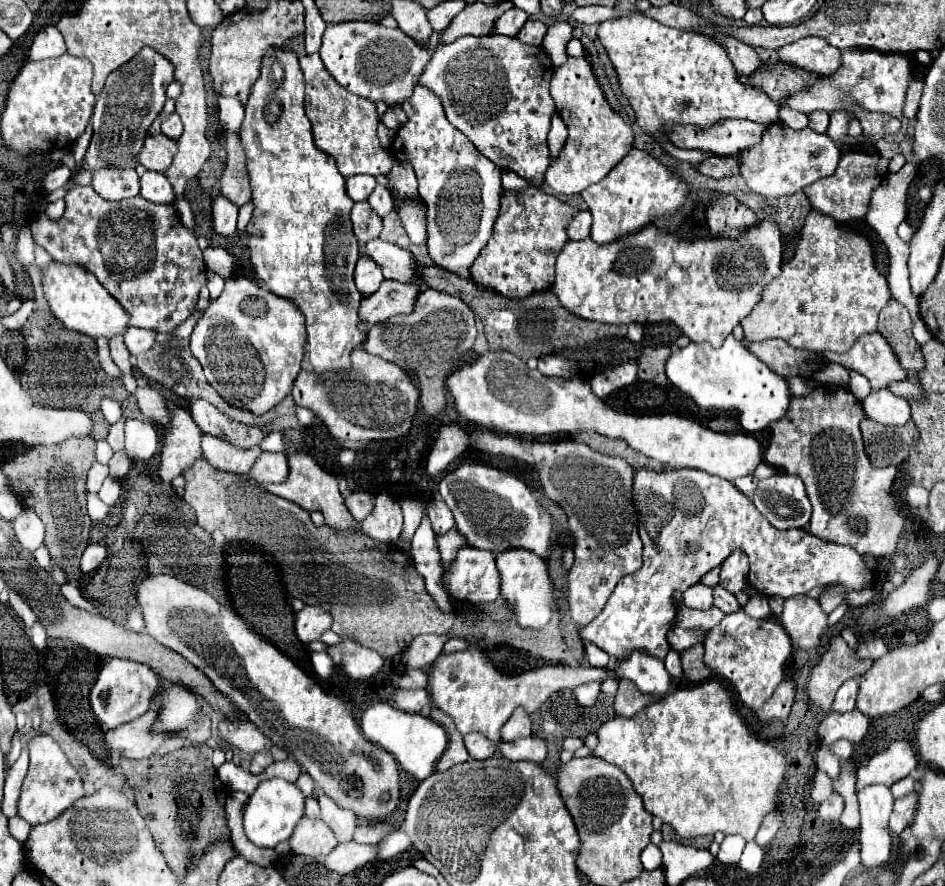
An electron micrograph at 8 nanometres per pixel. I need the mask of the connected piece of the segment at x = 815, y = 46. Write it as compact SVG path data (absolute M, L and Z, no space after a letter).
M803 37L795 43L783 45L777 55L781 63L797 65L809 73L833 73L841 65L839 49L821 37Z

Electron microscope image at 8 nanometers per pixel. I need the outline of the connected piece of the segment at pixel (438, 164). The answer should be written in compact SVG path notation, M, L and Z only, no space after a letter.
M415 85L415 93L403 103L403 111L407 113L407 123L397 131L391 153L397 161L405 161L415 169L419 181L419 195L427 203L429 255L435 265L447 271L465 273L493 235L493 225L495 225L495 217L499 215L499 199L503 191L501 167L495 165L491 159L487 159L481 151L477 151L475 145L447 121L439 97L435 97L429 89Z

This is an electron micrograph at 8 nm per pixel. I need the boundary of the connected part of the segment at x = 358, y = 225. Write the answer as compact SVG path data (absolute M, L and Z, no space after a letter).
M367 201L353 205L351 223L353 223L355 237L361 245L371 239L377 239L381 233L381 217L371 209L371 205Z

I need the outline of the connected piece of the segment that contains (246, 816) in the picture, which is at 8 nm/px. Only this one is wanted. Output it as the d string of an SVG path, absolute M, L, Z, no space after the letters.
M267 779L259 783L243 809L243 827L249 841L253 841L257 847L275 847L277 843L287 841L297 821L303 817L303 805L305 795L293 783L283 779Z

